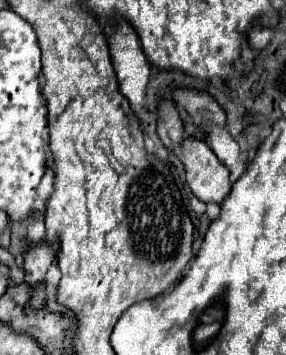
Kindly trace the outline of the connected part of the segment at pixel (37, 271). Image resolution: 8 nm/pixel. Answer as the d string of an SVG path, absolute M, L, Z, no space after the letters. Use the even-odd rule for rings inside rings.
M51 244L29 246L25 254L25 282L29 286L45 280L45 274L51 262L55 260L55 252L57 252L57 246L51 246Z

